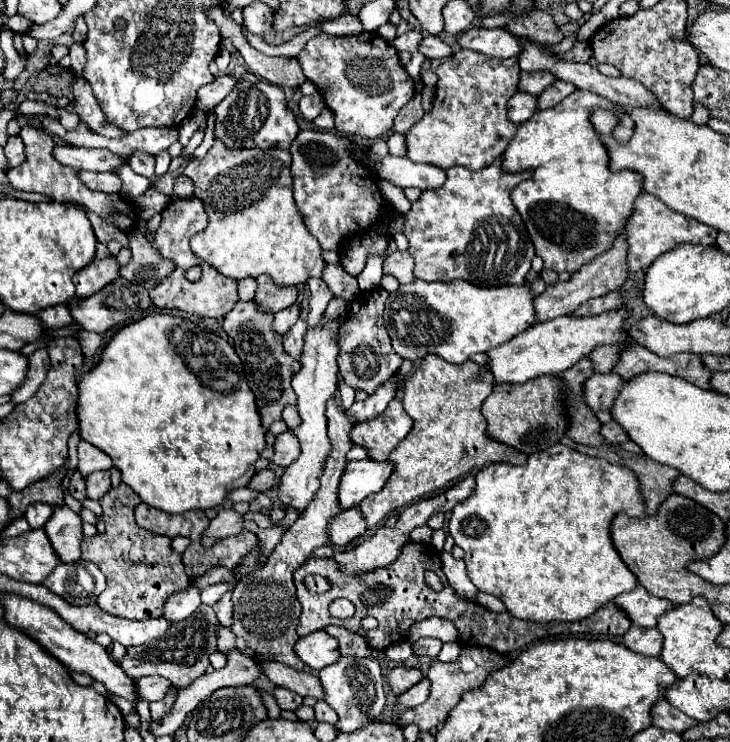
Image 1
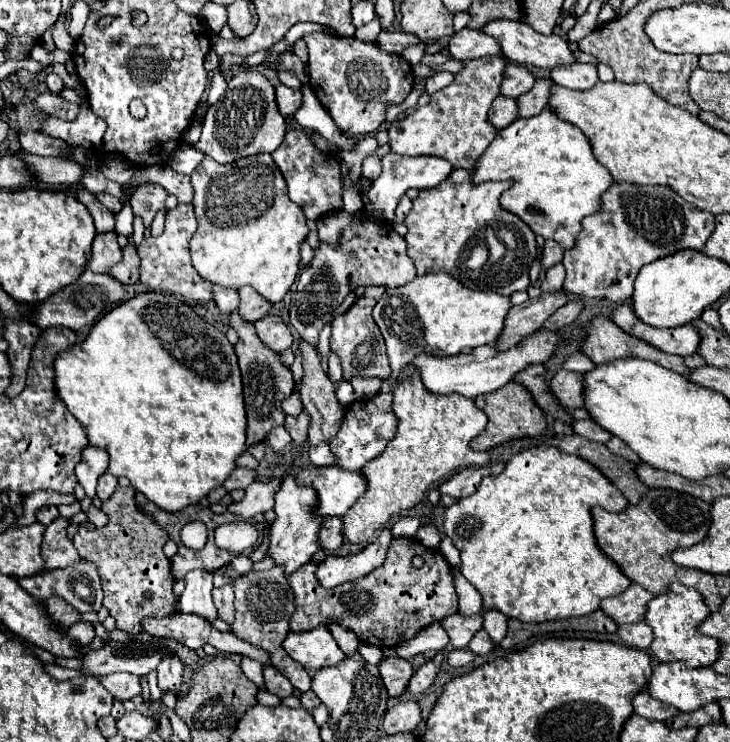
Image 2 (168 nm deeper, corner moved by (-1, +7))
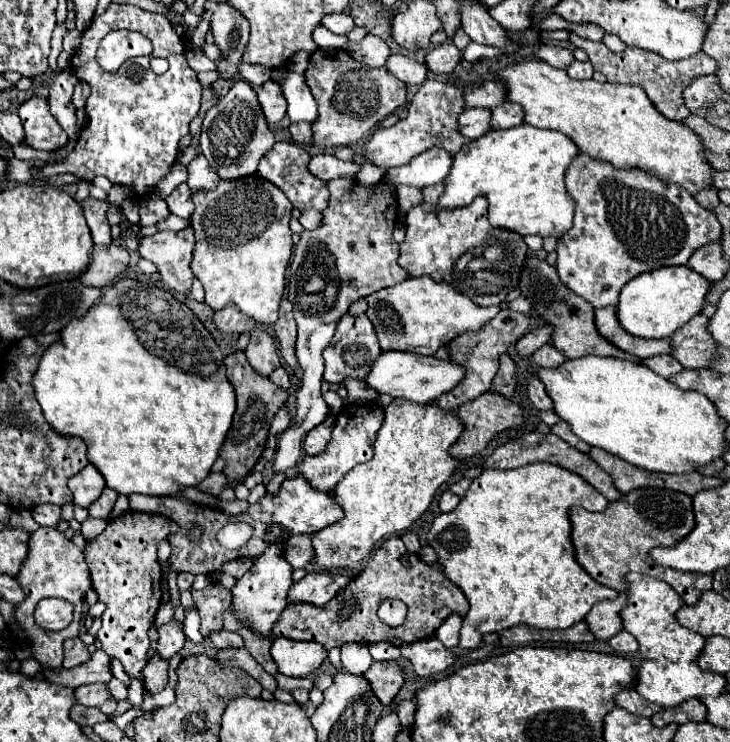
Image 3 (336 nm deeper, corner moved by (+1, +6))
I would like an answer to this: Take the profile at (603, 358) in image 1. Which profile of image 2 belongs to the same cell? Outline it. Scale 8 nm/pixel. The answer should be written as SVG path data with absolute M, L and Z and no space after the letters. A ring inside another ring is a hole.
M575 351L565 363L563 363L563 369L567 371L579 371L579 373L587 373L591 369L595 369L597 365L593 361L589 361L589 357L585 357L585 353L581 351Z

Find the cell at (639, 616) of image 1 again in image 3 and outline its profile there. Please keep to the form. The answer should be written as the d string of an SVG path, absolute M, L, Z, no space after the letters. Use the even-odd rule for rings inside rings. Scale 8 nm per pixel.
M623 592L615 600L597 602L593 610L587 614L585 622L589 626L589 632L597 640L609 640L623 628L619 626L619 606L623 606Z

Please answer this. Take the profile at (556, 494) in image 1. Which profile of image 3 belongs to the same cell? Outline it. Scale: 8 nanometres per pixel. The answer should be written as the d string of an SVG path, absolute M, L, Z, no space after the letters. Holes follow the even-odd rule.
M545 462L527 464L515 470L483 470L483 474L473 480L459 506L447 514L439 514L427 532L427 544L437 552L437 562L443 566L445 578L459 586L471 604L471 610L463 618L459 646L477 648L485 634L501 632L517 624L541 630L569 628L575 622L581 622L595 602L617 598L613 588L589 578L589 574L575 562L569 538L571 522L567 512L571 506L599 512L605 510L607 504L607 498L595 494L583 478L575 478L569 470L559 470L559 466Z

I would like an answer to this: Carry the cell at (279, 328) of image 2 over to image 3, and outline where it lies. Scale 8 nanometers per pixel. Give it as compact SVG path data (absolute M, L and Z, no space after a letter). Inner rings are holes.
M257 328L251 332L251 342L245 350L245 356L251 368L263 378L269 378L271 372L281 364L275 340L265 328Z

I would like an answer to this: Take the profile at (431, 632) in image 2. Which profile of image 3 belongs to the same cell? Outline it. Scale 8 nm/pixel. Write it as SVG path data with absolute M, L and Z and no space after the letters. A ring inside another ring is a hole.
M451 614L451 618L447 618L439 630L435 632L435 638L439 638L447 648L455 648L459 644L459 630L461 630L461 616Z

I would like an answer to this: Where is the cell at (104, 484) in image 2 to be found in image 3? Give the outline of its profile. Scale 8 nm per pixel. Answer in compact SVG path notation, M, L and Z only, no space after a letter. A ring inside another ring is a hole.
M105 488L105 490L103 490L103 494L99 496L99 500L97 500L97 502L93 502L93 504L87 508L89 516L91 516L91 518L101 518L101 520L107 520L107 518L109 518L109 514L111 514L111 510L113 510L115 500L117 500L115 490Z

